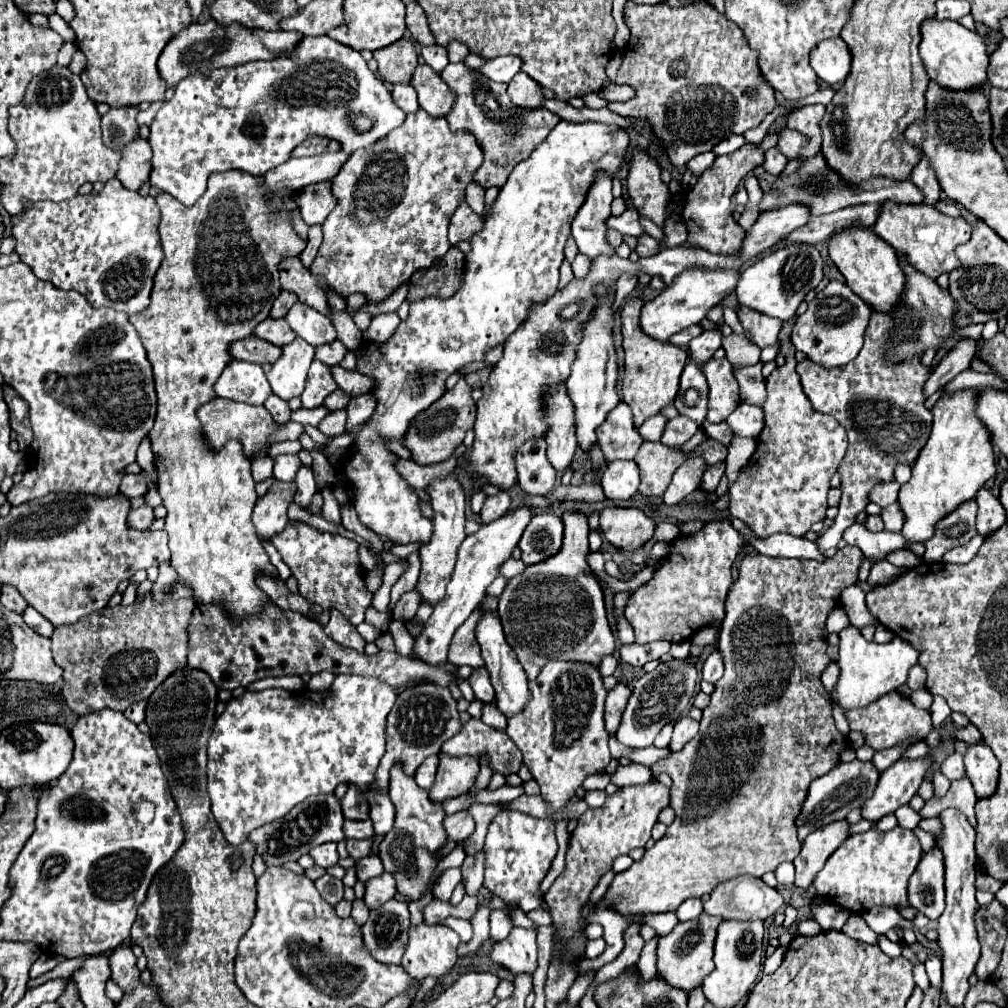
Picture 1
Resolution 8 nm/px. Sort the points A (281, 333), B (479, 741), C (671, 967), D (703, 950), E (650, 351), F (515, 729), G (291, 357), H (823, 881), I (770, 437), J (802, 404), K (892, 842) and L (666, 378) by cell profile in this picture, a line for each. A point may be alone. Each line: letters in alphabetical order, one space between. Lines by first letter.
A
B
C D
E L
F
G
H K
I J

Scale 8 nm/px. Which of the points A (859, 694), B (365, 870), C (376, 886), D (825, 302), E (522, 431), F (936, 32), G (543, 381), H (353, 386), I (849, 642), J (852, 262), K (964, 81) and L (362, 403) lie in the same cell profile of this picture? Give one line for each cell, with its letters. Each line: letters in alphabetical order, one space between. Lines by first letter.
A I
B
C
D
E G
F K
H
J
L

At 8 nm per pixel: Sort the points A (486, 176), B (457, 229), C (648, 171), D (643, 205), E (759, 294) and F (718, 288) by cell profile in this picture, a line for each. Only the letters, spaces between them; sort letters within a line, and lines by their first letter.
A
B
C D
E
F

